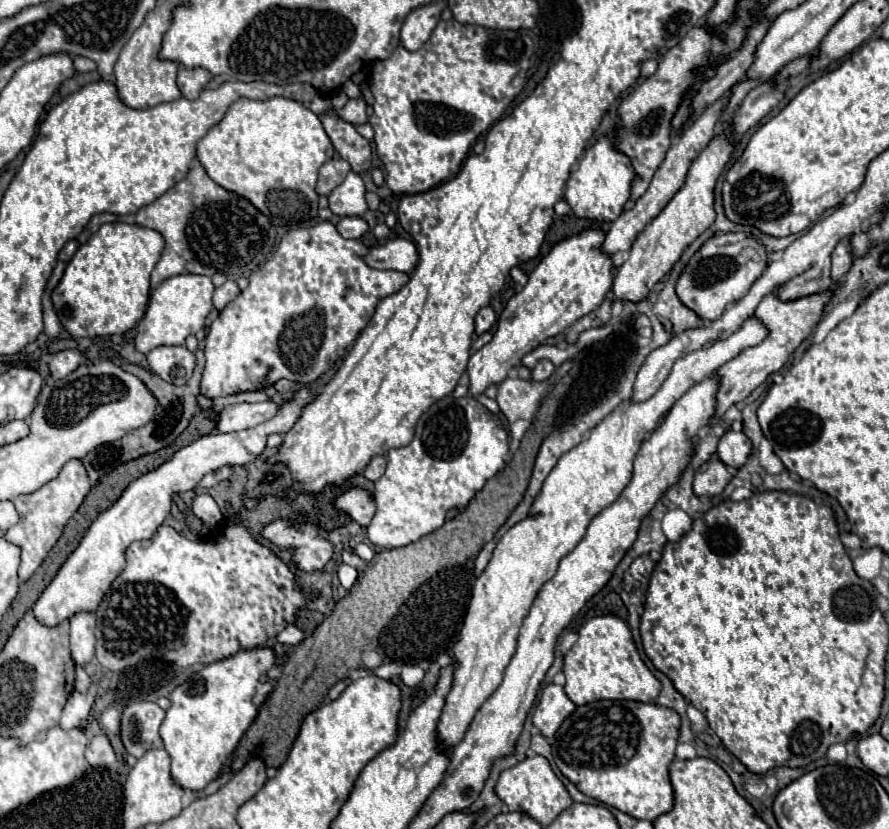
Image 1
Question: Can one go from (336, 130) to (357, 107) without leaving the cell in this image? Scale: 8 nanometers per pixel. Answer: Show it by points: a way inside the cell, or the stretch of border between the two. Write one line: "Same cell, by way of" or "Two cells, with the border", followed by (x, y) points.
Two cells, with the border (335, 110), (336, 113), (343, 120), (350, 122), (351, 124), (353, 124), (353, 126), (356, 127)

